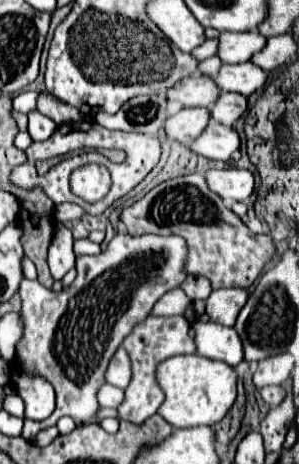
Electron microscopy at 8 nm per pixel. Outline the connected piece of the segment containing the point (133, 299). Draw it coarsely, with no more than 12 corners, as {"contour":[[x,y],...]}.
{"contour":[[120,232],[52,292],[20,282],[16,354],[92,424],[112,354],[186,280],[180,236]]}

